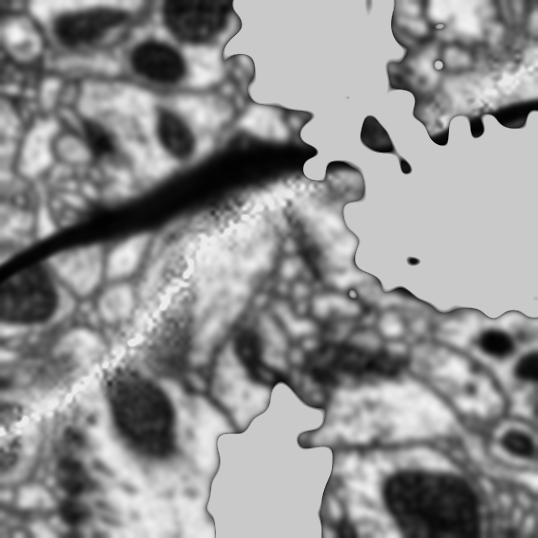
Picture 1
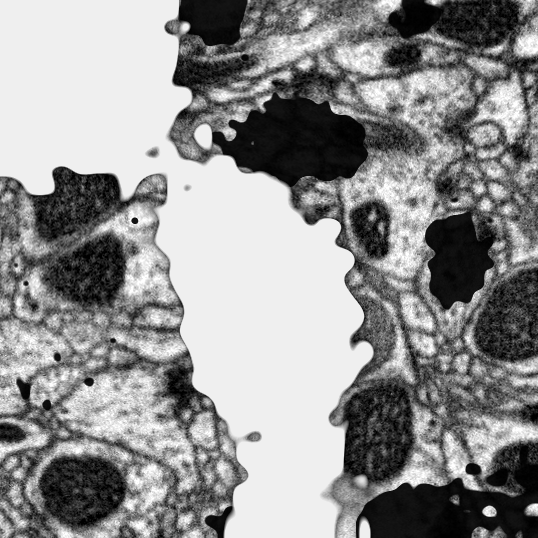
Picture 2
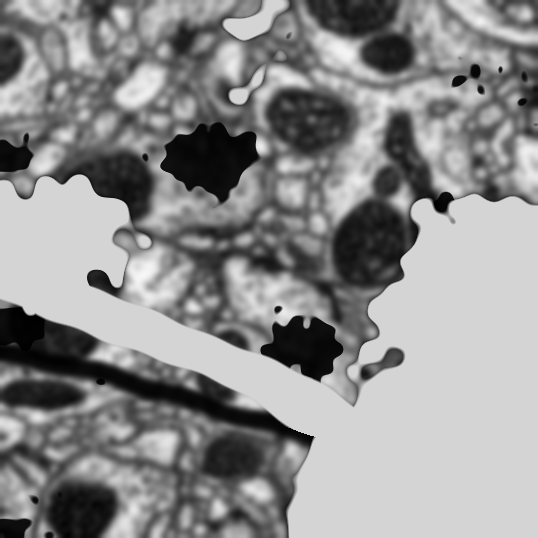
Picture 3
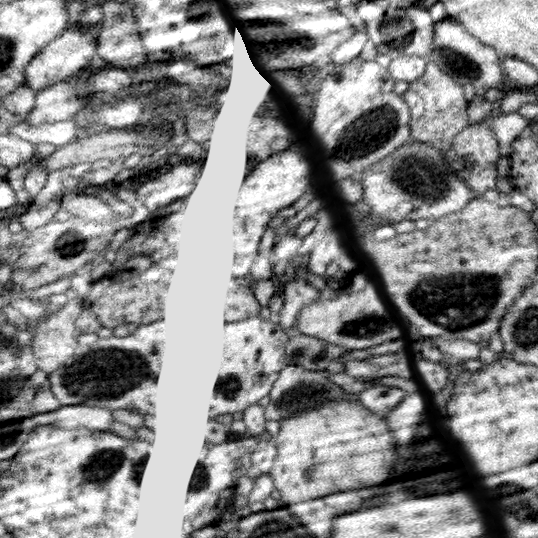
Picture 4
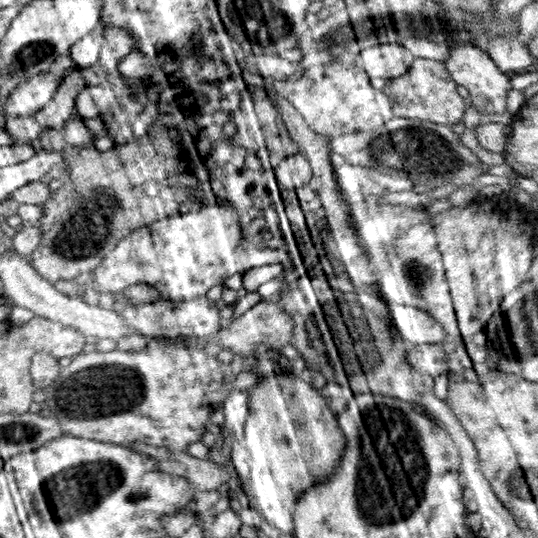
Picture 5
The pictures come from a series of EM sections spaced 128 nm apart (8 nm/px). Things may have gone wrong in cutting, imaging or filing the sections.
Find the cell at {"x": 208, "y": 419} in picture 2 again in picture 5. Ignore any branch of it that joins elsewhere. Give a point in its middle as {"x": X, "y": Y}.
{"x": 234, "y": 415}

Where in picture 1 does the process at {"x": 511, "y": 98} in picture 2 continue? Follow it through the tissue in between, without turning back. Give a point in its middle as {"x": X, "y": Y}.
{"x": 35, "y": 155}

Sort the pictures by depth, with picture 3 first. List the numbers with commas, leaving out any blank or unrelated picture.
3, 1, 2, 5, 4

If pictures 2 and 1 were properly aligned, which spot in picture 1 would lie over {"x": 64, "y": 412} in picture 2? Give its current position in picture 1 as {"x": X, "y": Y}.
{"x": 447, "y": 412}

